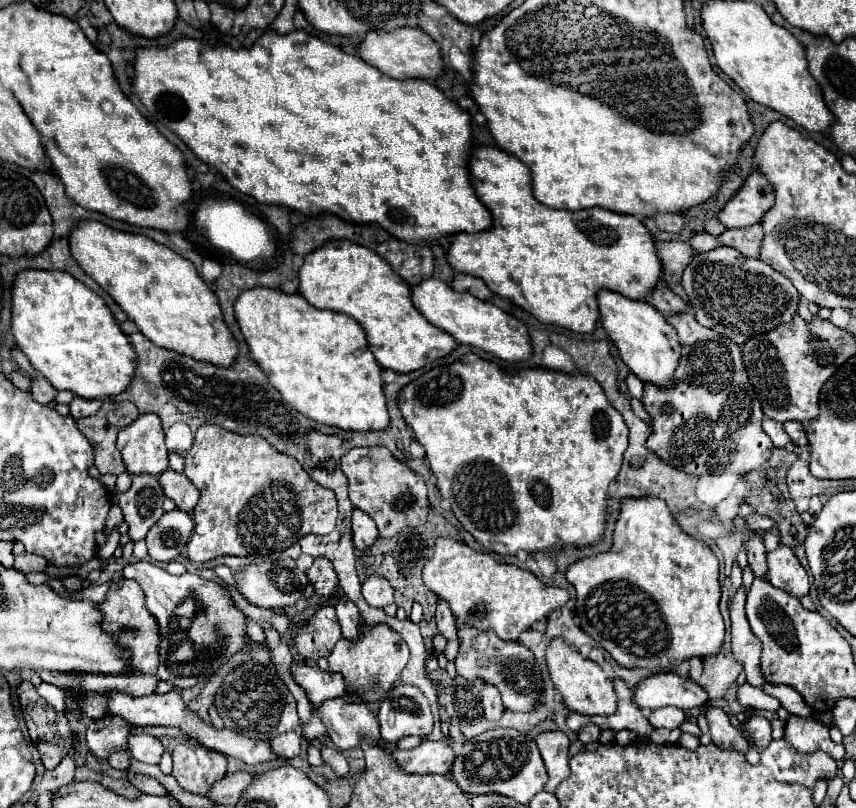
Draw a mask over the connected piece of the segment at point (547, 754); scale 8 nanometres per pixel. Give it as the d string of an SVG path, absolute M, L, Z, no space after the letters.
M551 729L551 731L537 733L535 743L541 751L541 757L549 773L549 783L545 785L545 791L555 791L555 787L571 775L569 771L569 743L571 741L561 729Z

